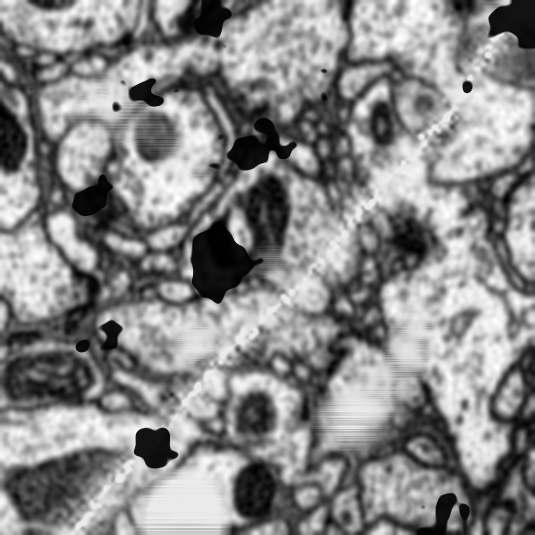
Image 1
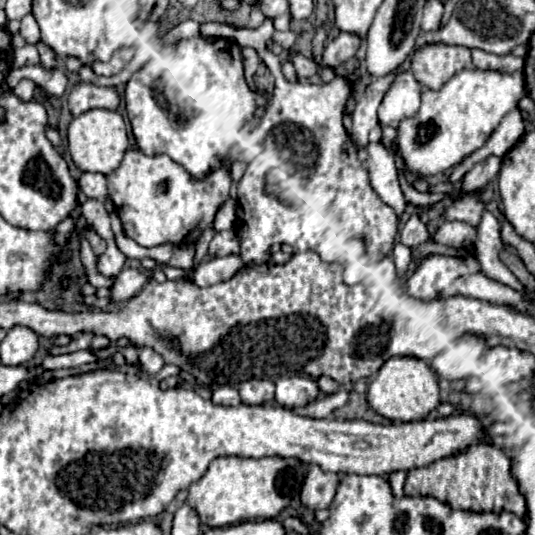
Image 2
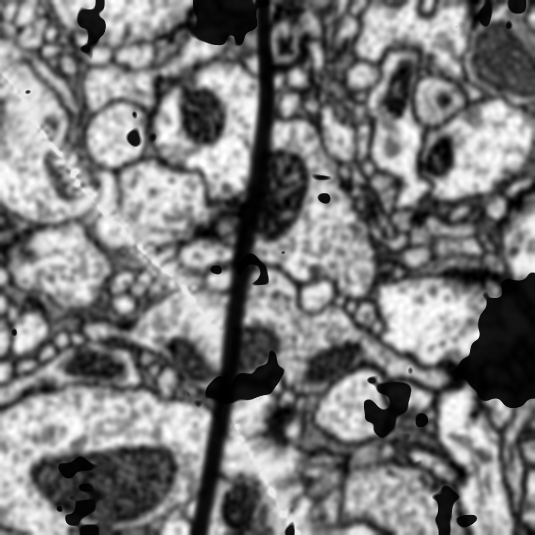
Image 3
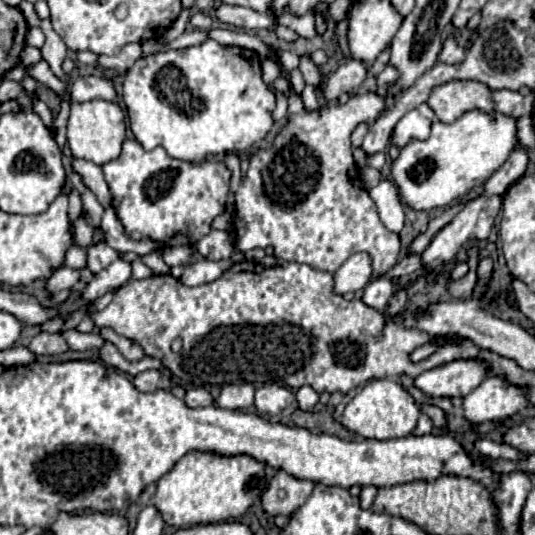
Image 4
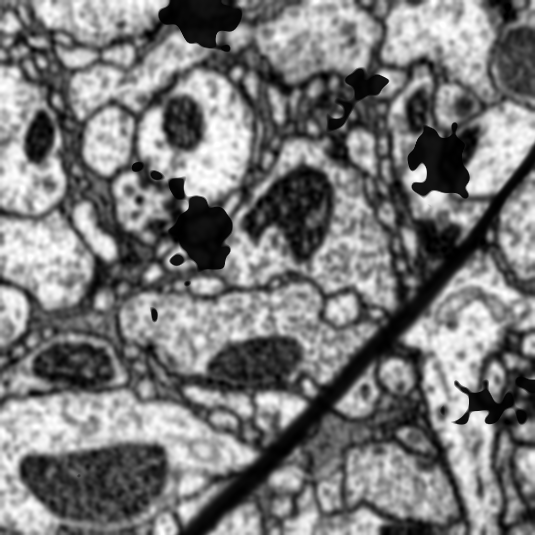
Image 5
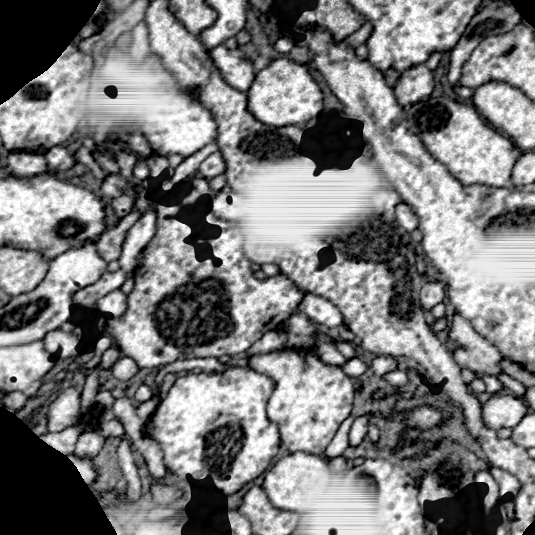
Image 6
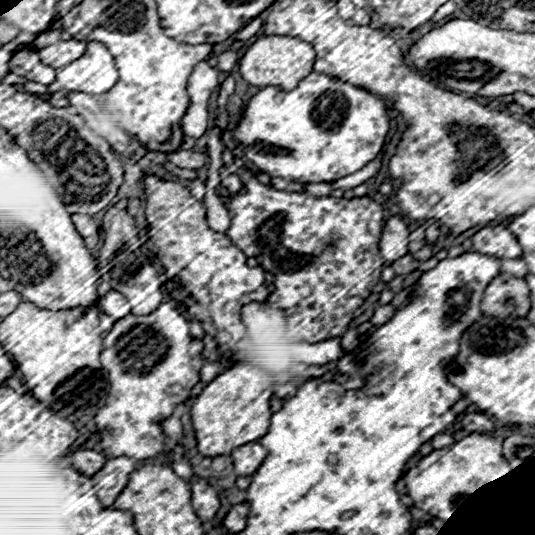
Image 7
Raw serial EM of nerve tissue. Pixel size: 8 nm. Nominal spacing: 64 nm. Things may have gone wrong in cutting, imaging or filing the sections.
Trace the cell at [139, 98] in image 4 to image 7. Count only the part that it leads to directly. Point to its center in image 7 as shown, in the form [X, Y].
[324, 129]

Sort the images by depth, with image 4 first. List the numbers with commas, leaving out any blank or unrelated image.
4, 2, 6, 3, 5, 1, 7

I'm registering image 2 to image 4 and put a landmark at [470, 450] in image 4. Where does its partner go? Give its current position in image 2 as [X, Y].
[501, 422]

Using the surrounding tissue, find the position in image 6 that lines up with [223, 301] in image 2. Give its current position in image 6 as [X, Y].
[337, 284]

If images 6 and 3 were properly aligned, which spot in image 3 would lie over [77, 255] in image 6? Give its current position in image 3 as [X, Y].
[407, 151]

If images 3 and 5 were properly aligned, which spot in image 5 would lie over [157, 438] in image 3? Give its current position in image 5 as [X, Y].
[143, 436]

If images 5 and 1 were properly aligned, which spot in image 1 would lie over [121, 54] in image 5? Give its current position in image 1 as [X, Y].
[93, 67]

